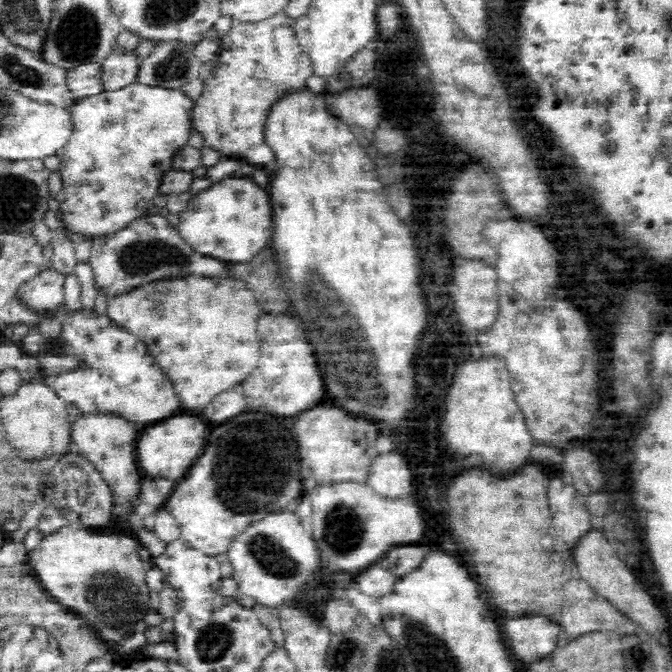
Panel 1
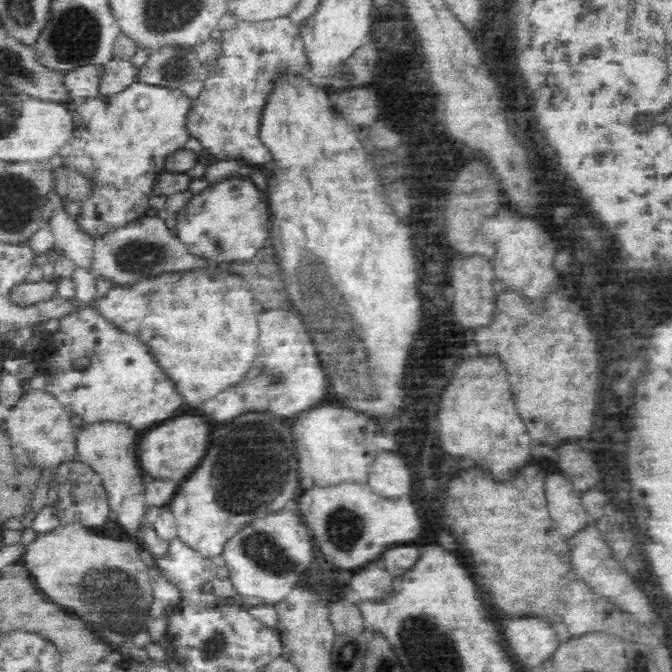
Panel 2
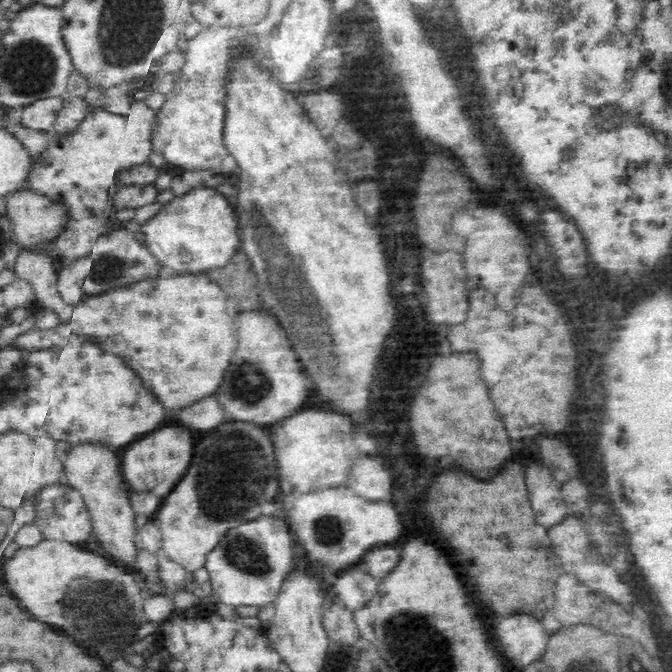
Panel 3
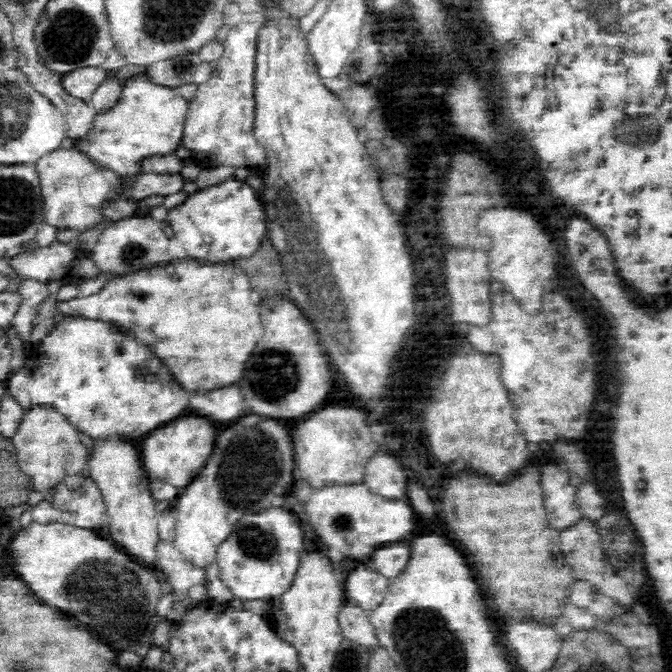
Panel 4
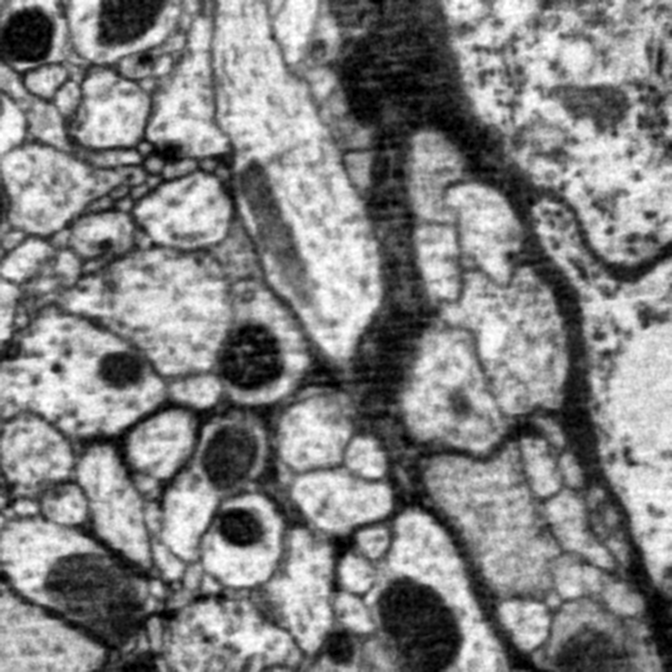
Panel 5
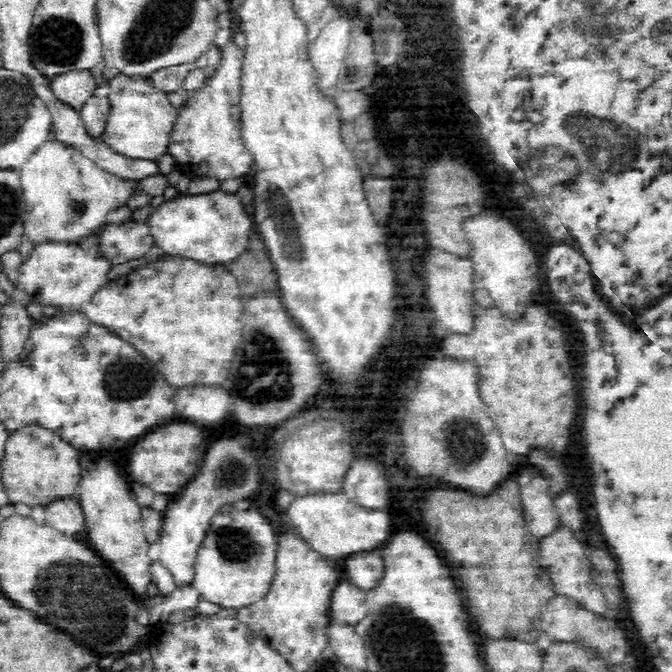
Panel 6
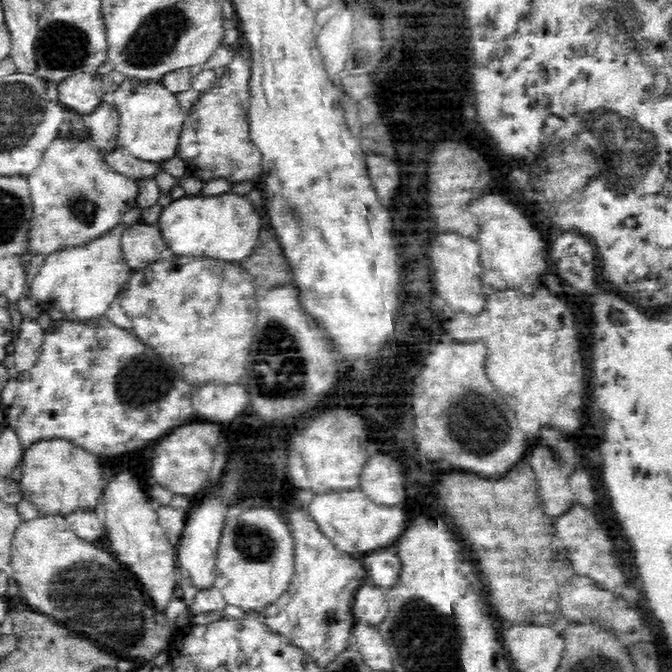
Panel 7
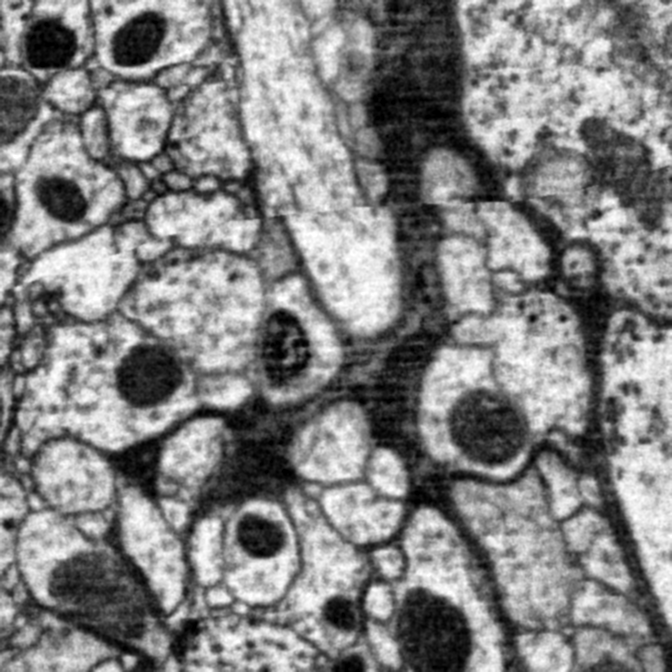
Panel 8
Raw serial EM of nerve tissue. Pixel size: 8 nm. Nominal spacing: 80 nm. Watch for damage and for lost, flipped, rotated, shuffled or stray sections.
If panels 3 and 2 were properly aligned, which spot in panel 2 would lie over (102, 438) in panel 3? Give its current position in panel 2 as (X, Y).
(122, 424)

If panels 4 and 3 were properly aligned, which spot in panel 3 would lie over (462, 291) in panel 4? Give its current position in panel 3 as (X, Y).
(436, 290)

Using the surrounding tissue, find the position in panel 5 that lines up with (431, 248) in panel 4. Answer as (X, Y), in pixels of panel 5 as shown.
(401, 227)

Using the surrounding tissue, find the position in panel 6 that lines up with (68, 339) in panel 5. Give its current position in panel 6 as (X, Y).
(78, 346)

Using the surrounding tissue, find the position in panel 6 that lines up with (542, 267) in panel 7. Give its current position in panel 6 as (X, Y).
(532, 286)

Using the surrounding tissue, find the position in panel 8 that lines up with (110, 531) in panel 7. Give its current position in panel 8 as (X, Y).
(117, 523)

